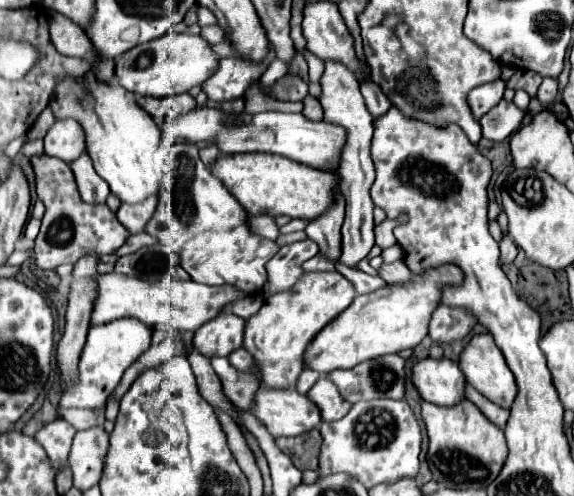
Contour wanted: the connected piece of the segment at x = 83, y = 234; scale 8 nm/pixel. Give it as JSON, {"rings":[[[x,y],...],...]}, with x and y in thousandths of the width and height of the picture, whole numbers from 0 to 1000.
{"rings":[[[73,310],[56,315],[52,331],[63,355],[63,395],[80,415],[73,460],[59,496],[63,536],[94,544],[105,532],[129,532],[129,524],[136,524],[150,500],[164,500],[171,512],[199,512],[220,488],[223,468],[213,460],[213,452],[206,452],[202,431],[192,427],[188,415],[164,419],[143,407],[136,379],[129,375],[129,351],[111,323]]]}

